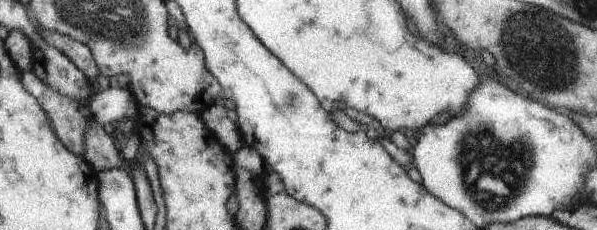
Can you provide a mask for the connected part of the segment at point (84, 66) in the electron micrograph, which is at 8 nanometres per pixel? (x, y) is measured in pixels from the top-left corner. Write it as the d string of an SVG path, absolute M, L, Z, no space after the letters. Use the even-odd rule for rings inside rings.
M41 28L40 32L45 38L45 43L56 47L67 59L70 59L85 75L87 79L95 79L100 75L91 50L81 42Z

